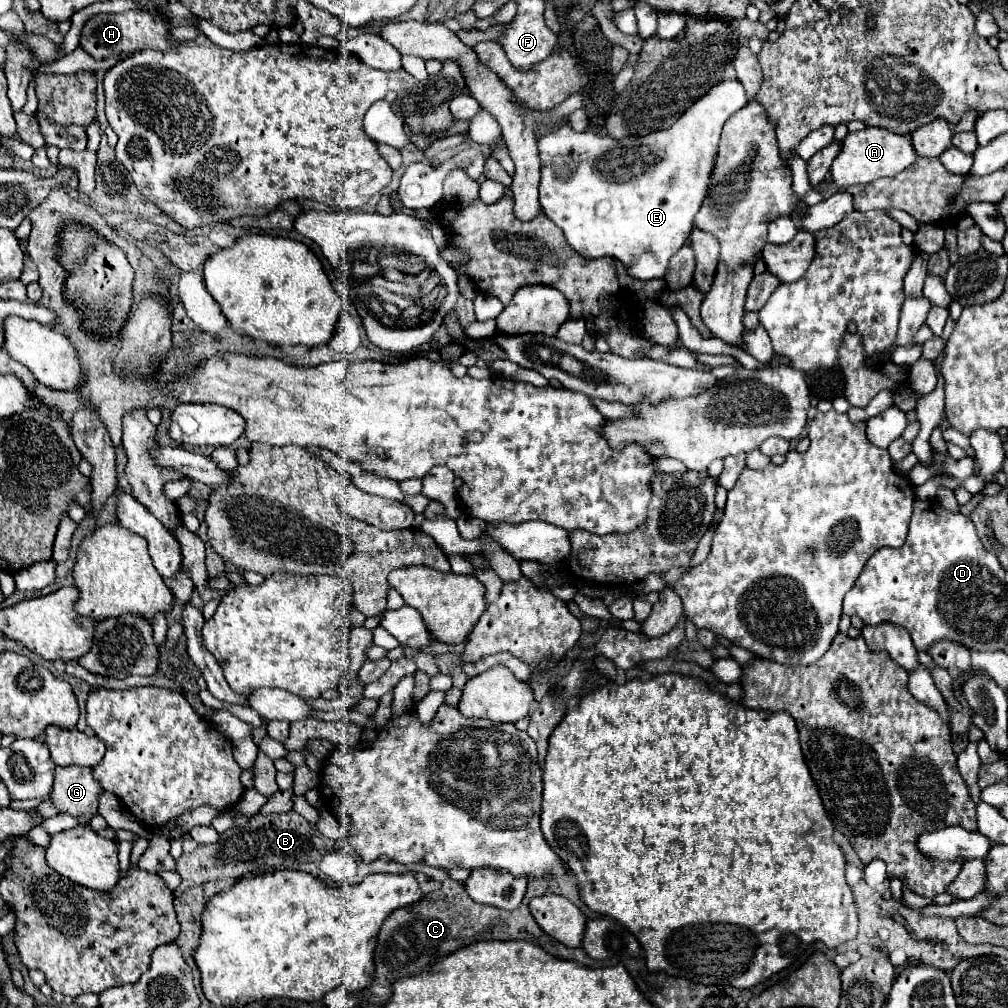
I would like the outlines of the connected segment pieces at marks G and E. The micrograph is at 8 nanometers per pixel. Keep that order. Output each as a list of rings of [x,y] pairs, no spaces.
[[[56,766],[52,802],[60,812],[72,814],[80,824],[88,824],[98,812],[98,800],[104,788],[94,780],[92,768],[62,768]]]
[[[724,80],[710,88],[676,124],[664,132],[654,132],[632,140],[612,140],[600,134],[576,134],[570,126],[540,136],[540,206],[544,214],[562,228],[566,242],[586,258],[612,256],[630,266],[634,278],[664,278],[670,258],[688,242],[694,228],[694,216],[700,210],[714,172],[718,140],[724,122],[748,104],[738,80]]]

